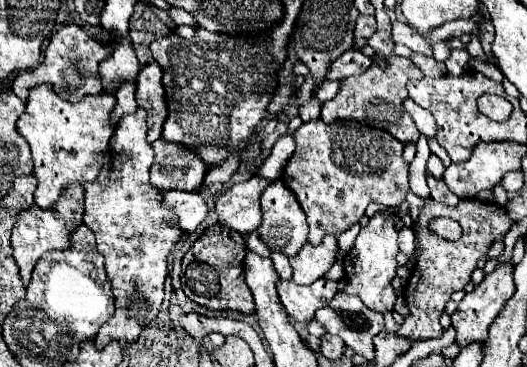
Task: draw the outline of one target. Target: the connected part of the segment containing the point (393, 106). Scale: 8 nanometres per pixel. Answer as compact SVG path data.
M388 55L386 61L388 61L386 67L380 67L374 61L366 73L342 79L340 93L332 101L326 101L322 105L322 121L332 123L336 119L352 119L352 121L388 131L392 137L396 137L404 145L416 143L420 137L420 131L418 131L416 123L412 121L412 117L408 115L408 111L404 111L402 101L408 97L406 83L410 79L422 79L424 75L408 57Z

